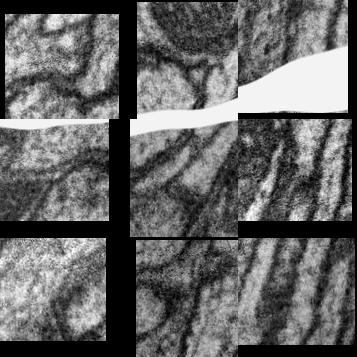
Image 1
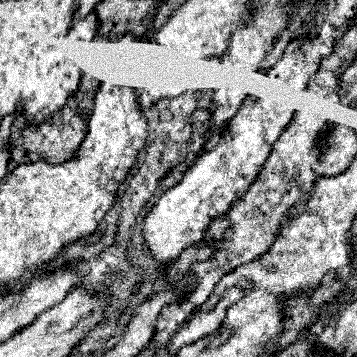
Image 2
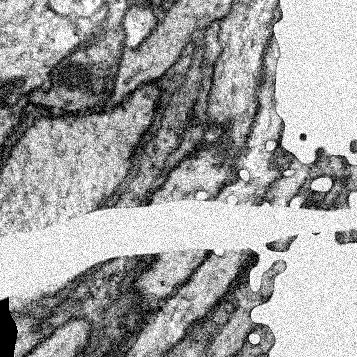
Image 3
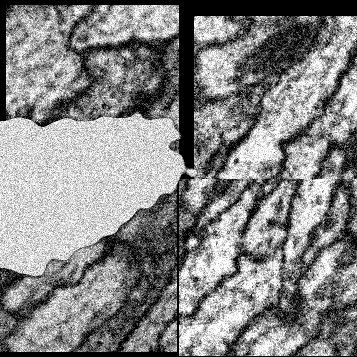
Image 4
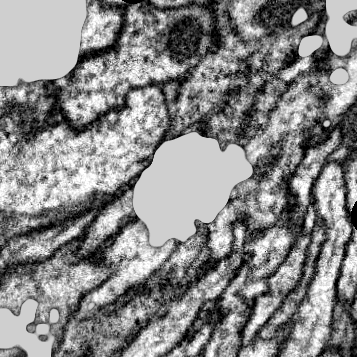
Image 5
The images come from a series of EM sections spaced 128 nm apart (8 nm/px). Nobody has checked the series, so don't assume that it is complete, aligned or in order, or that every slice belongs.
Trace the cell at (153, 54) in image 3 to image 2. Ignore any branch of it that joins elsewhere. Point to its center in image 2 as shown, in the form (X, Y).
(202, 29)

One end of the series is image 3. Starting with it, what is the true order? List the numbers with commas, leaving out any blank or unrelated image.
3, 2, 4, 5, 1

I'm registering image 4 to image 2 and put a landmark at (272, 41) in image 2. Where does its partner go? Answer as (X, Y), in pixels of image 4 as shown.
(263, 94)

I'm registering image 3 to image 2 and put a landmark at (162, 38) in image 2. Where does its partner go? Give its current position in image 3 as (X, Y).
(177, 14)

